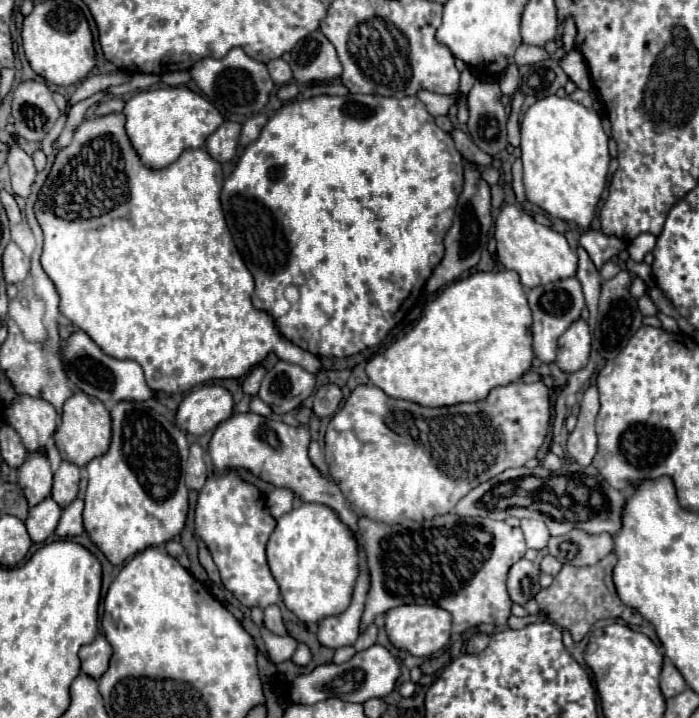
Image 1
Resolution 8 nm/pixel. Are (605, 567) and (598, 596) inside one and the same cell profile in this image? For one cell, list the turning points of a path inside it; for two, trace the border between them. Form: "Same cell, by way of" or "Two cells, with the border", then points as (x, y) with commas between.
Same cell, by way of (600, 582)

